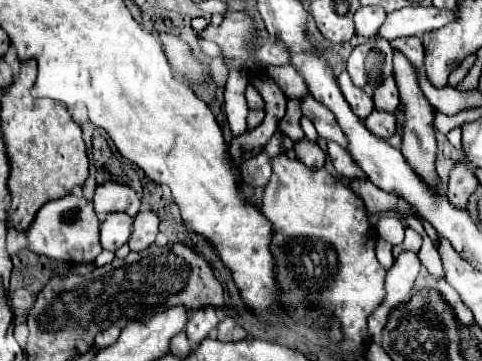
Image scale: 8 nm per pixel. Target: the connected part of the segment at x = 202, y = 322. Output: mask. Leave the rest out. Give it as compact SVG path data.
M200 307L198 311L192 313L186 325L186 335L194 345L200 345L216 325L218 325L218 317L214 307Z

